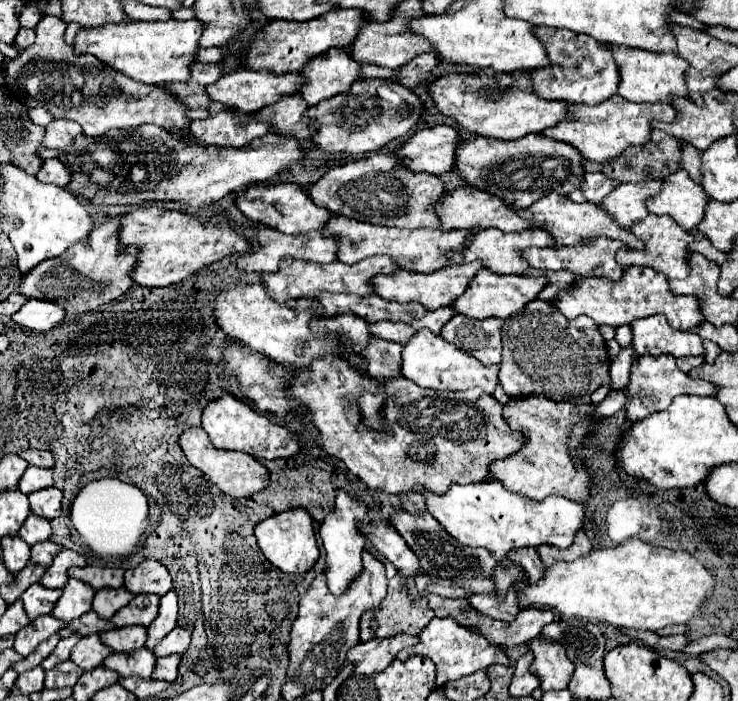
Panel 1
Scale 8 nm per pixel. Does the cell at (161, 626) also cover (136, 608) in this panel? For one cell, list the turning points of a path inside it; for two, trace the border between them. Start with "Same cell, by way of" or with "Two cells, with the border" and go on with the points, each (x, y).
Two cells, with the border (147, 628), (157, 618), (160, 605), (160, 596)

